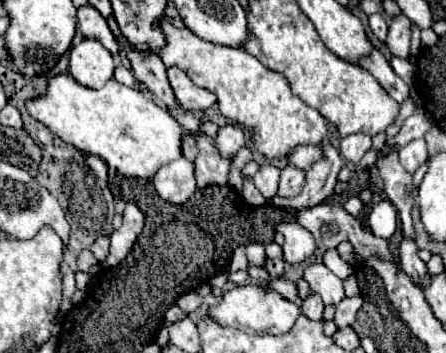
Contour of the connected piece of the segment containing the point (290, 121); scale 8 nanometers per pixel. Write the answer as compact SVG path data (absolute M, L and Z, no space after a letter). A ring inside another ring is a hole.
M168 16L154 20L154 26L158 26L166 38L166 46L158 50L164 66L178 66L194 84L214 92L218 96L220 112L230 120L248 126L254 132L252 140L256 150L266 158L288 156L298 144L322 144L328 132L326 118L294 96L282 74L268 70L244 48L218 46L198 38L188 28L176 28Z

